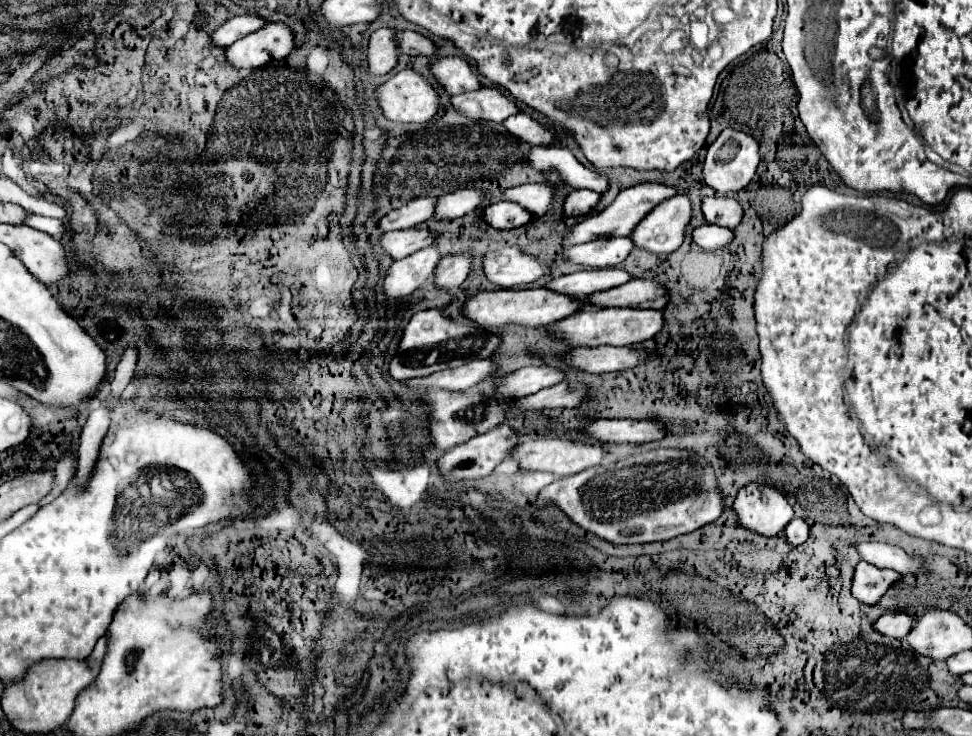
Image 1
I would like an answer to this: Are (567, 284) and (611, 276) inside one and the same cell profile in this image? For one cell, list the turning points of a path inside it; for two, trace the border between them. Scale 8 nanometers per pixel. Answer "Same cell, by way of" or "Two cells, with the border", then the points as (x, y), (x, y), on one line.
Same cell, by way of (589, 278)

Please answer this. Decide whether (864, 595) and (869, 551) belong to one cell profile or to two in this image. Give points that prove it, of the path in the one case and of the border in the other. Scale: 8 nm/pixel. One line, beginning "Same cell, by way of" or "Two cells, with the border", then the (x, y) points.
Two cells, with the border (862, 559), (865, 562), (868, 562), (869, 564), (876, 566), (877, 568), (895, 570), (895, 572), (899, 573), (900, 575)

